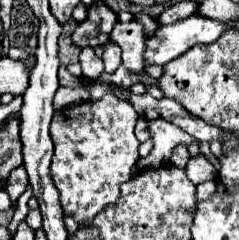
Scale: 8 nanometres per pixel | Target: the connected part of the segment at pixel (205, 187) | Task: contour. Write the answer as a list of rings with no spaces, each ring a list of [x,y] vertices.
[[[204,181],[196,187],[196,199],[198,201],[206,201],[216,193],[216,181]]]

